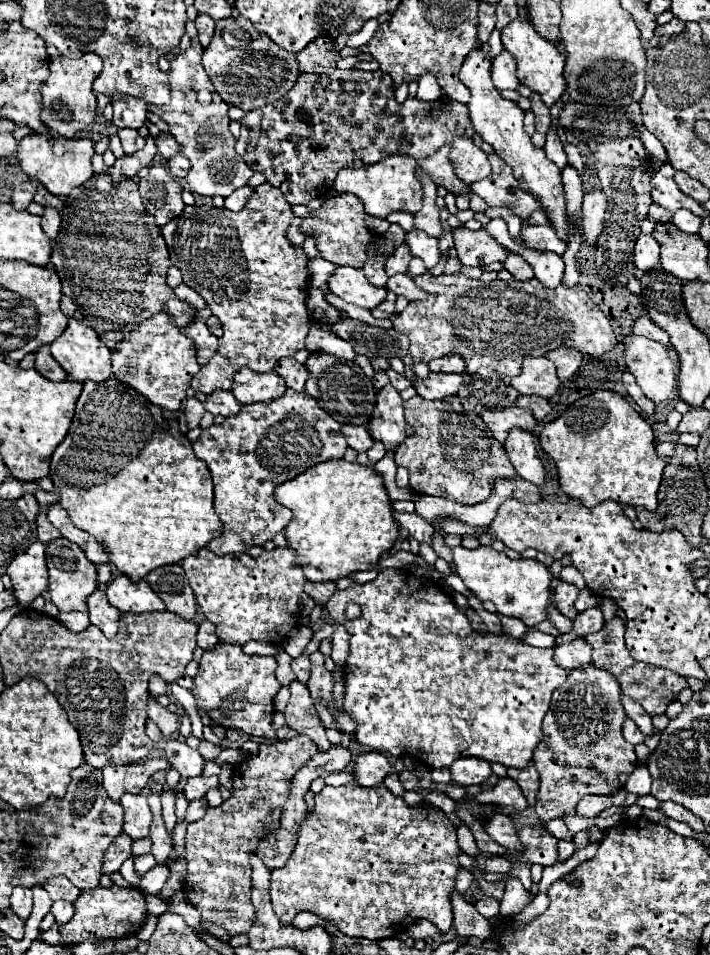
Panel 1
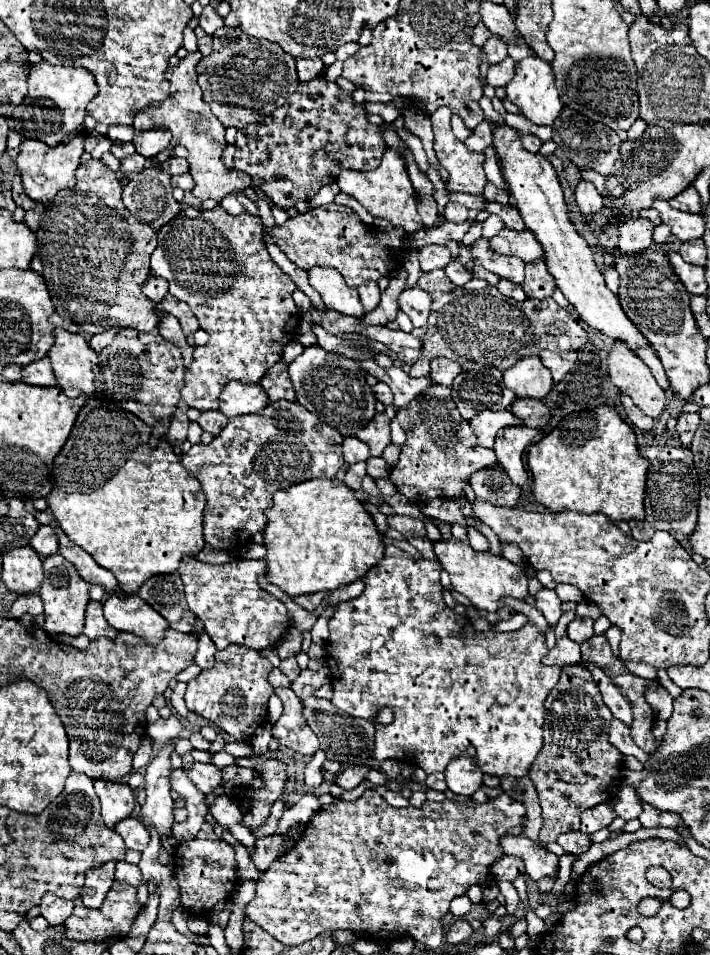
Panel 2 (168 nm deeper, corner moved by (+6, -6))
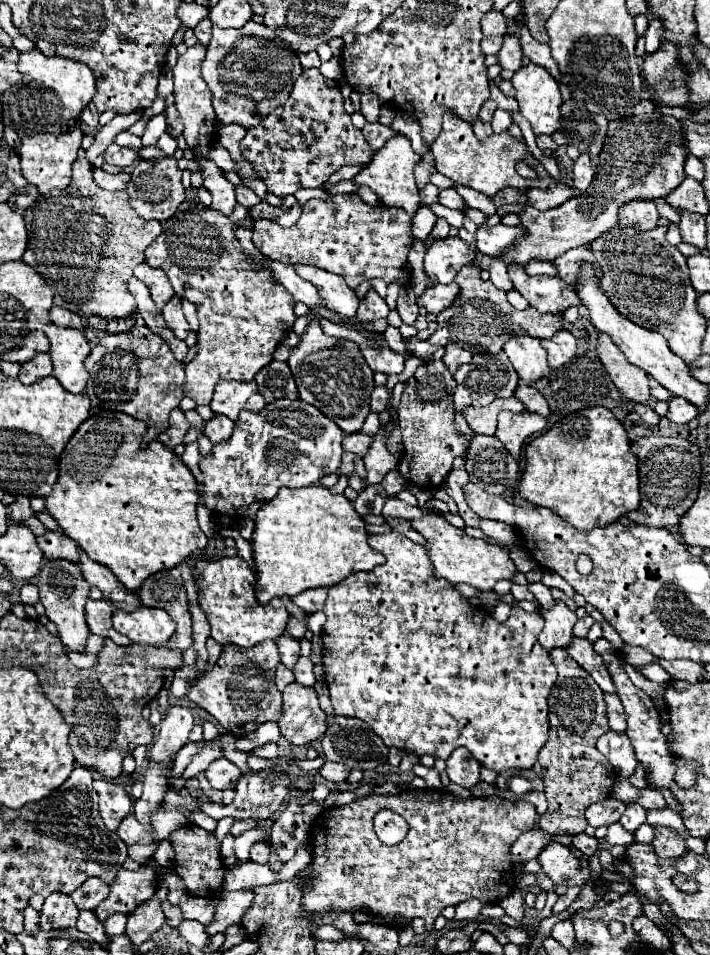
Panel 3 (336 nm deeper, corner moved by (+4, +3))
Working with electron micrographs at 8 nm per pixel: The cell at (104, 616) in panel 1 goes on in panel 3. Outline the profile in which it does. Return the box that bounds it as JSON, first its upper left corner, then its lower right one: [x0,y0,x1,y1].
[86,600,132,646]

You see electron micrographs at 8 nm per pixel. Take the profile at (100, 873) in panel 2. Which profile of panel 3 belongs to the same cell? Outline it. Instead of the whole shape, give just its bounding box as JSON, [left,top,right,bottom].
[70,878,110,910]

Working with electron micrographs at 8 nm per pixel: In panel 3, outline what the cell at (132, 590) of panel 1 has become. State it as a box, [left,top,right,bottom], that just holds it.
[114,606,176,646]

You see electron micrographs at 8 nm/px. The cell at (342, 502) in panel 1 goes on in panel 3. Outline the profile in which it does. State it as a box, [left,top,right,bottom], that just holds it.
[252,484,386,606]

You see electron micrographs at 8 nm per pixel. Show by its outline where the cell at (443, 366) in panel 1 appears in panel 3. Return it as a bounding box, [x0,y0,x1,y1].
[444,346,472,374]

